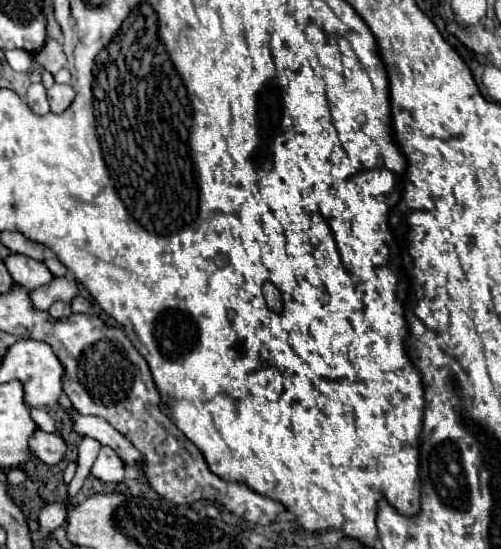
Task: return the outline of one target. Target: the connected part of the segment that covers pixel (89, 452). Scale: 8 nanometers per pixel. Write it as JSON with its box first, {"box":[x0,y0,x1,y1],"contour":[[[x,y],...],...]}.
{"box":[69,436,101,496],"contour":[[[85,436],[81,440],[79,456],[77,456],[77,472],[75,472],[75,478],[69,484],[69,496],[75,496],[81,490],[85,478],[89,476],[89,470],[91,470],[95,458],[98,456],[99,448],[101,448],[101,444],[97,440],[89,438],[89,436]]]}

